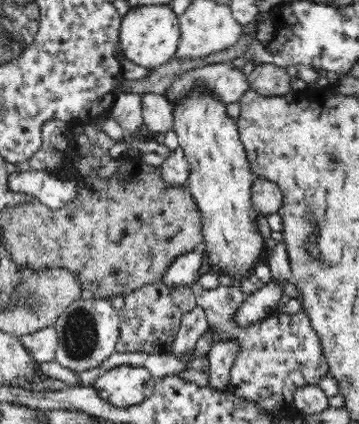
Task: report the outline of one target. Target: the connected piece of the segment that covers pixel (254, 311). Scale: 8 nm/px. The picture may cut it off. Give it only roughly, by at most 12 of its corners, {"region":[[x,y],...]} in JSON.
{"region":[[270,280],[242,299],[232,315],[238,326],[276,311],[281,282]]}

